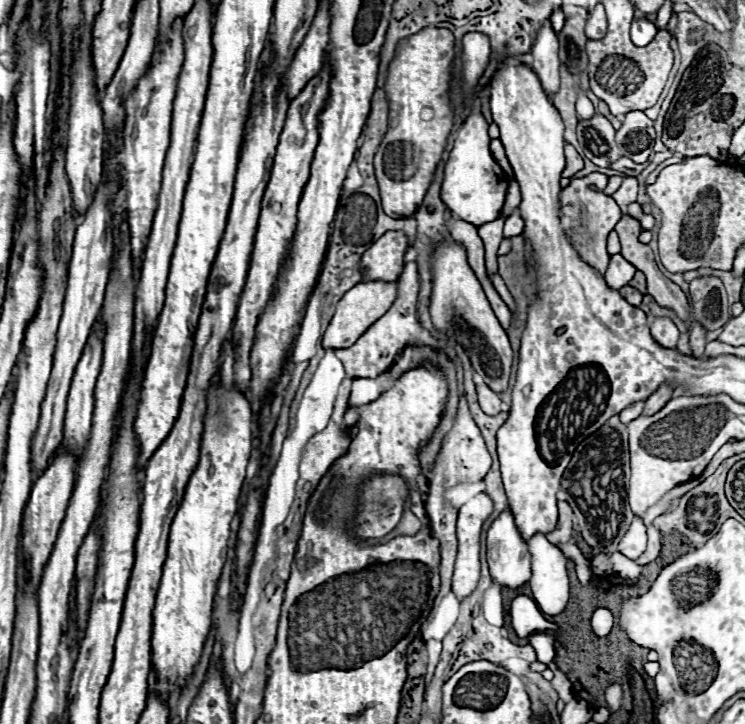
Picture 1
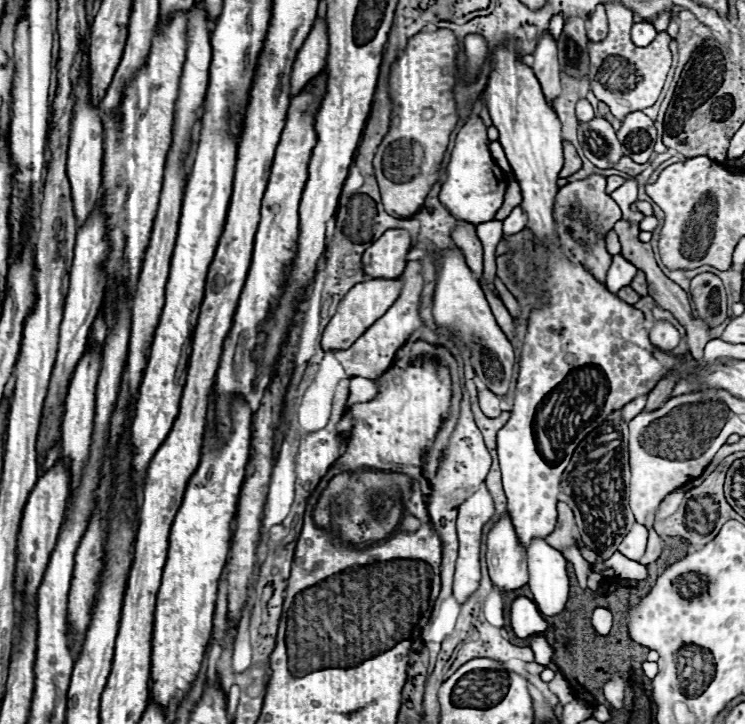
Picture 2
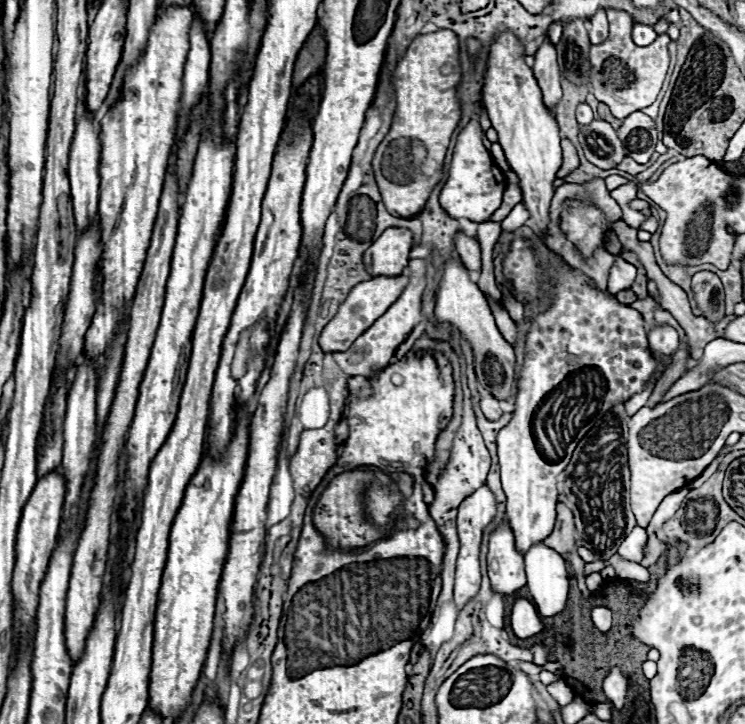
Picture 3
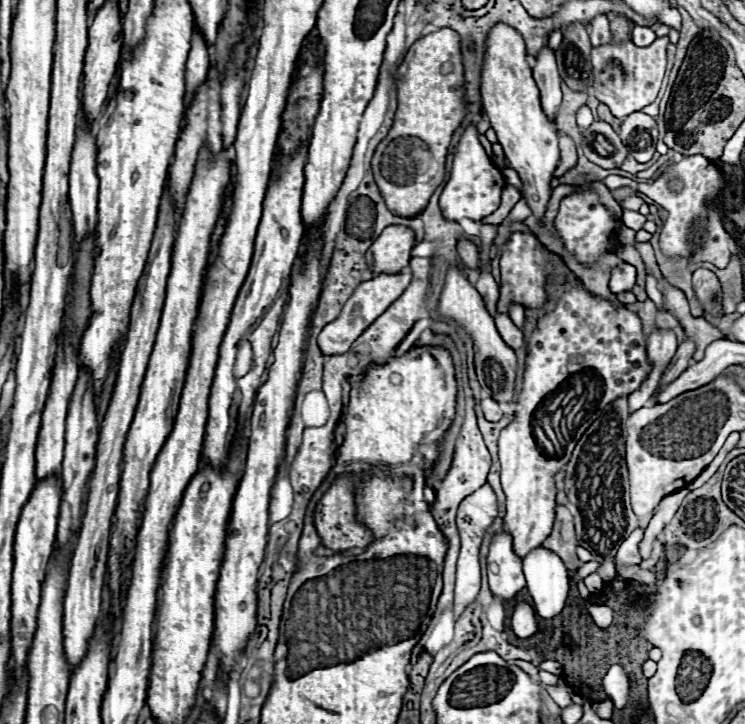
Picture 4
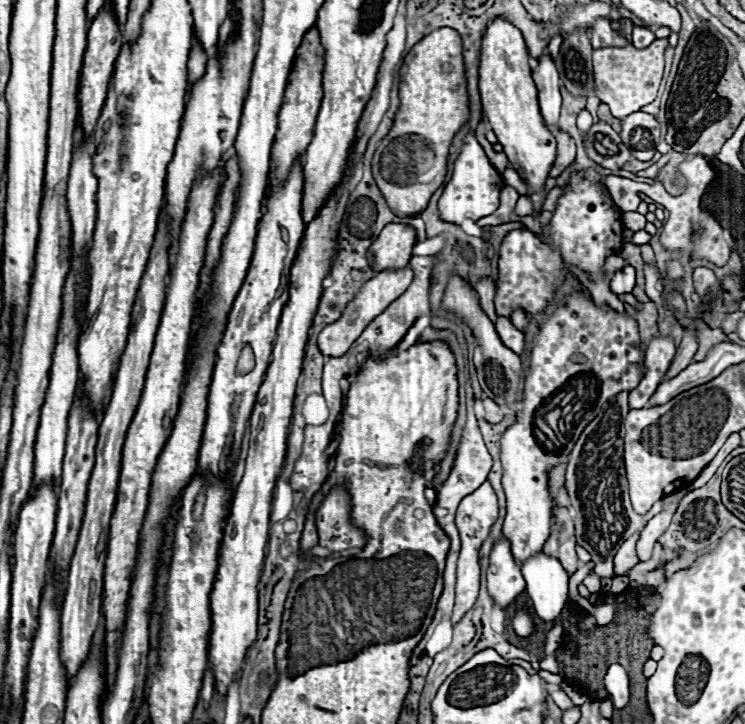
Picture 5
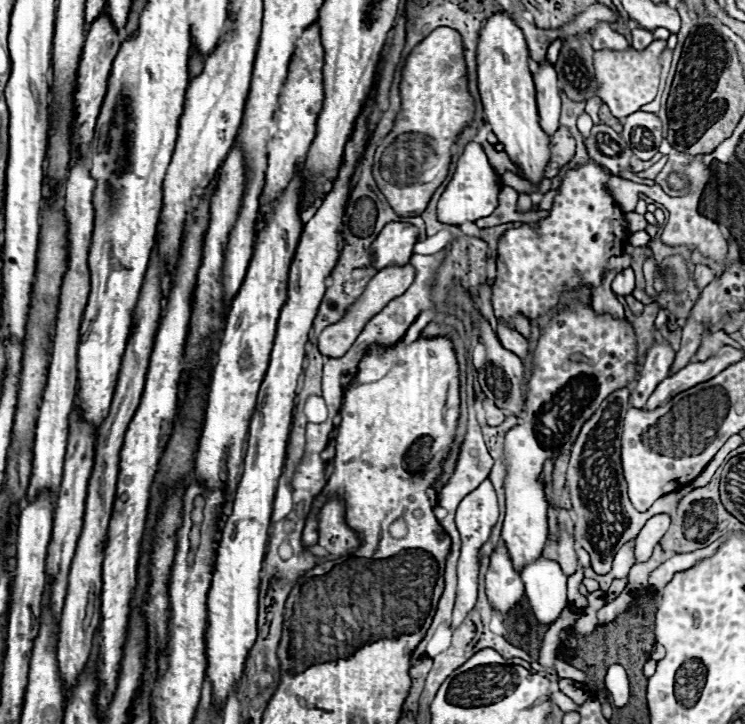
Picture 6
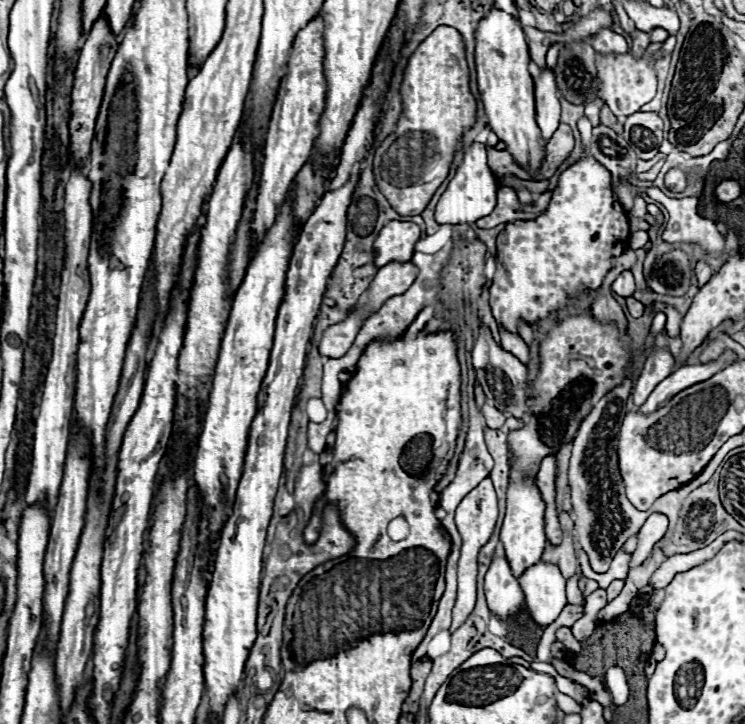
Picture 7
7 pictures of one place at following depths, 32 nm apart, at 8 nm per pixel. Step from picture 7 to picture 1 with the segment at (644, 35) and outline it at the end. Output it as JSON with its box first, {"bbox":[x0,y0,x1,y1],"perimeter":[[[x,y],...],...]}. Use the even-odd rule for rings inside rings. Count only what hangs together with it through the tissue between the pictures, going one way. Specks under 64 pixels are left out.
{"bbox":[630,16,658,46],"perimeter":[[[644,16],[638,18],[638,20],[634,20],[632,26],[630,26],[630,36],[632,36],[632,42],[634,42],[636,46],[646,46],[646,44],[650,44],[650,42],[654,40],[656,32],[658,32],[658,28],[654,26],[654,22],[650,22],[650,20],[644,18]]]}

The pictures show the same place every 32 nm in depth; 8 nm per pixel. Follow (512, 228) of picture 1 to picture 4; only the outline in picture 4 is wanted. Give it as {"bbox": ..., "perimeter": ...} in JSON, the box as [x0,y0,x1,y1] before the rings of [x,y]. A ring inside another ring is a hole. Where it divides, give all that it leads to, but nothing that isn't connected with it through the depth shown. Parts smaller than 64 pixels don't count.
{"bbox":[504,198,530,224],"perimeter":[[[522,198],[514,208],[512,208],[512,212],[510,212],[510,216],[504,220],[506,224],[514,224],[514,222],[524,222],[526,218],[530,216],[530,208],[526,206],[526,200]]]}

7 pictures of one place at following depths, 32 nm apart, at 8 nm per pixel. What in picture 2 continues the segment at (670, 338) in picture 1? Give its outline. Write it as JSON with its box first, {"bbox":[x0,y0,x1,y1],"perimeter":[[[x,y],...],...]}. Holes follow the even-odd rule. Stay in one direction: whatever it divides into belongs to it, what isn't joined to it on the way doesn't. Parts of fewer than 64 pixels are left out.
{"bbox":[650,320,680,350],"perimeter":[[[654,320],[650,328],[650,340],[660,350],[674,350],[678,346],[680,334],[668,320]]]}

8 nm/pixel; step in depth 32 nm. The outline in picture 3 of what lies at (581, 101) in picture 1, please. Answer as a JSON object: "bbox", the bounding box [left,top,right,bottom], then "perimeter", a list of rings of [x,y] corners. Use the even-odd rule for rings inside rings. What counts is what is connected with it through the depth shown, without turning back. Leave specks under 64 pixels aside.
{"bbox":[576,102,594,124],"perimeter":[[[586,102],[578,104],[578,108],[576,108],[576,118],[578,118],[578,124],[590,124],[590,122],[594,120],[592,108],[590,108]]]}

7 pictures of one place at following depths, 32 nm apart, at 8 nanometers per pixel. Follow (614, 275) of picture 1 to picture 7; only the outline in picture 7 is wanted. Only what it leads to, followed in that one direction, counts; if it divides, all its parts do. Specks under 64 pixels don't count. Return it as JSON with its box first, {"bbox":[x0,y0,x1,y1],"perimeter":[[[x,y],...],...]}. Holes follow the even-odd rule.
{"bbox":[612,270,634,296],"perimeter":[[[624,270],[612,284],[612,290],[618,294],[618,296],[632,296],[634,292],[634,276],[630,270]]]}

